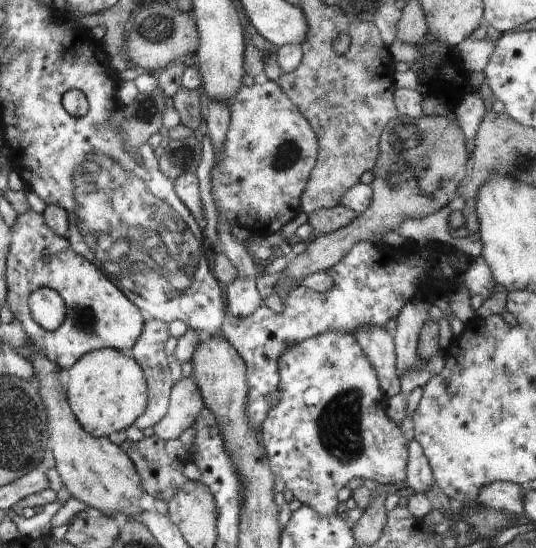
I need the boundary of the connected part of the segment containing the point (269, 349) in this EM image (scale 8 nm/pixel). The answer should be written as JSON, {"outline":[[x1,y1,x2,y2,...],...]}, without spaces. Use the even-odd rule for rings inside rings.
{"outline":[[359,242,326,273,334,283,330,290,316,292,305,286,295,286,285,297,284,312,273,313,265,305,245,318,236,318,230,310,225,312,221,334,245,362,248,375,246,414,250,430,255,431,256,436,259,436,260,427,271,409,266,395,278,388,280,382,279,358,291,344,329,330,354,335,354,331,362,325,373,324,385,328,389,319,397,317,407,302,425,296,432,299,447,295,449,298,453,289,461,284,467,286,471,297,482,295,486,299,497,284,482,255,469,257,448,243,421,249,419,245,411,243,395,248,387,243],[425,249,428,250,426,255,423,252],[420,252,423,252,422,262,413,266,409,256]]}

